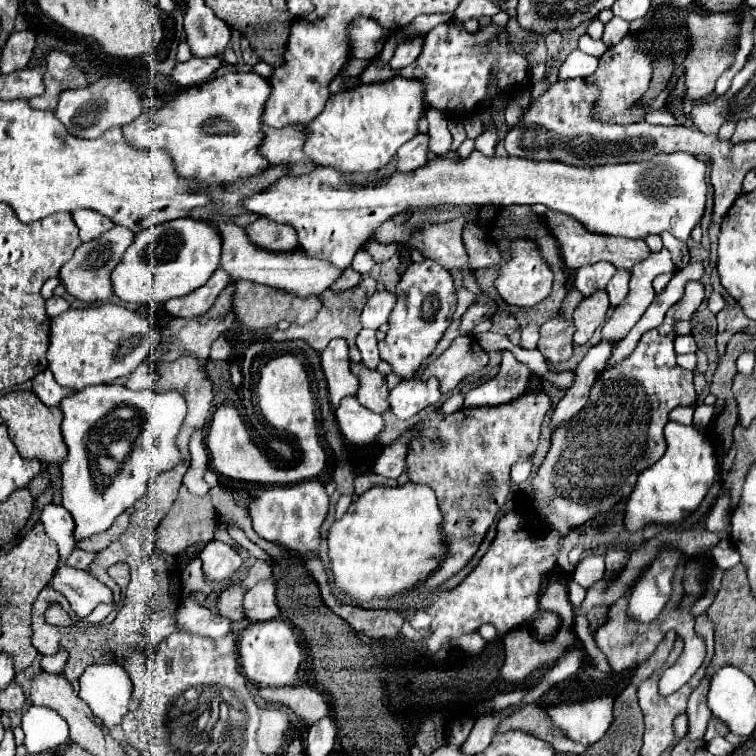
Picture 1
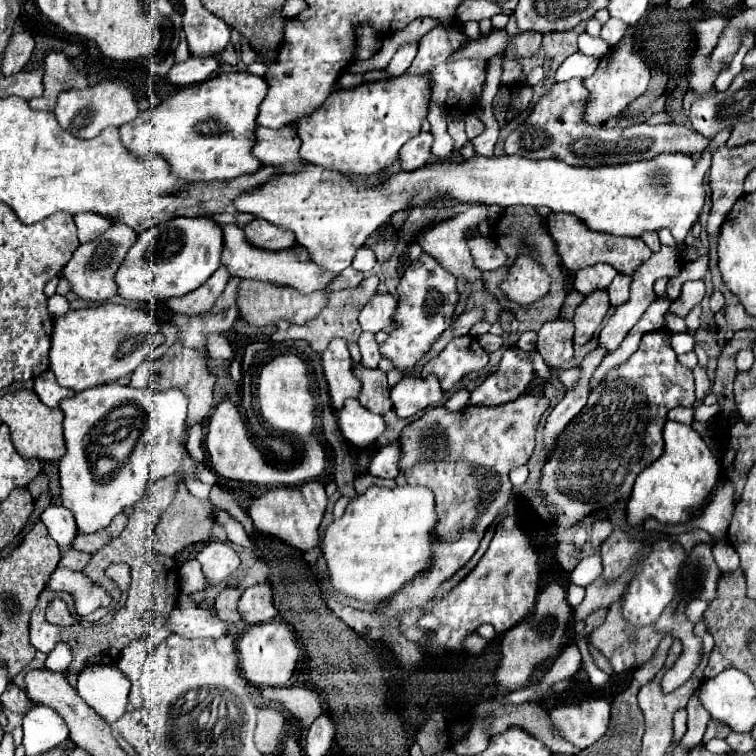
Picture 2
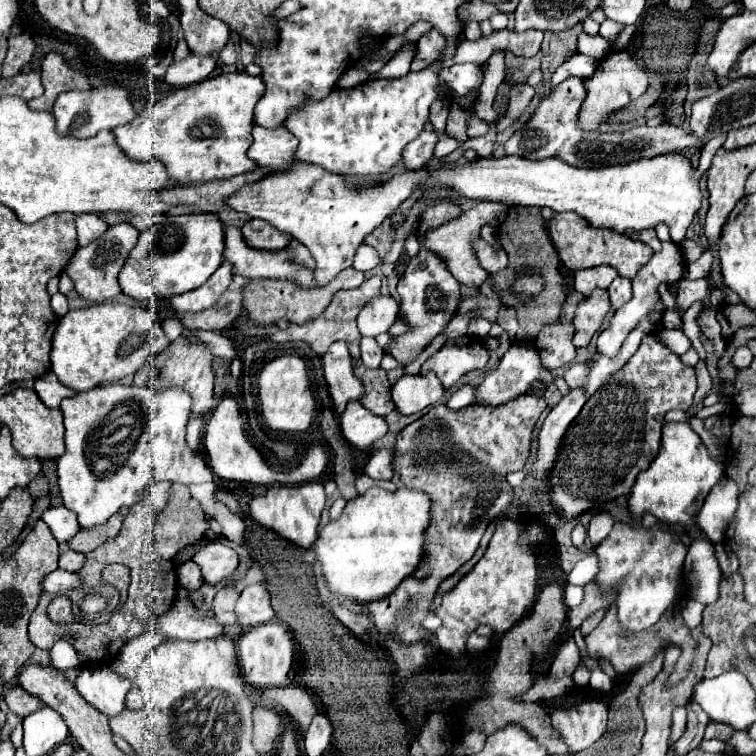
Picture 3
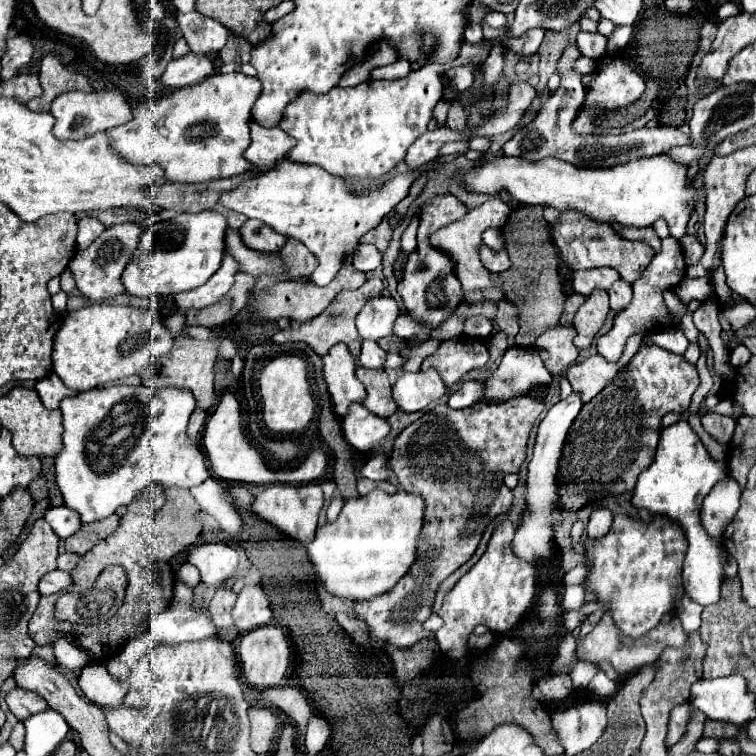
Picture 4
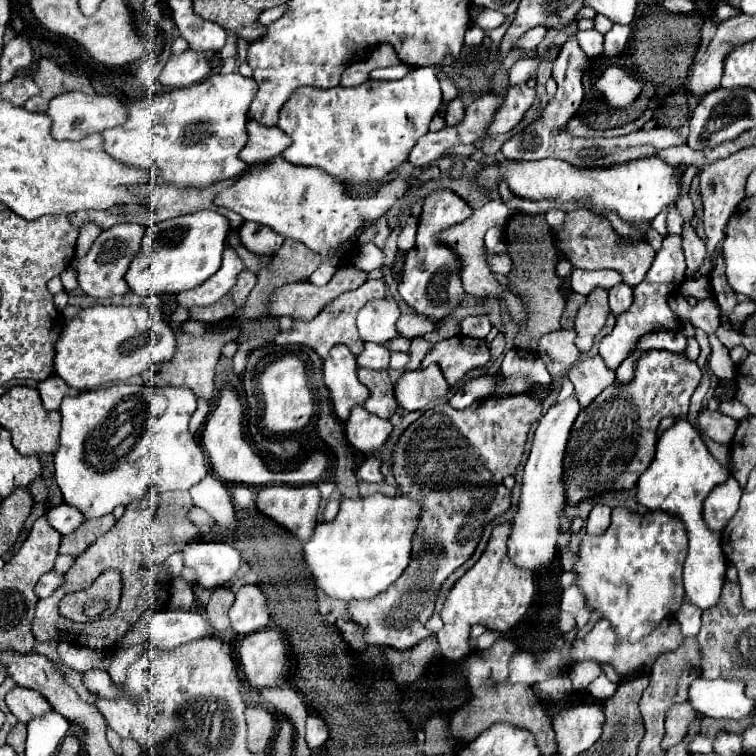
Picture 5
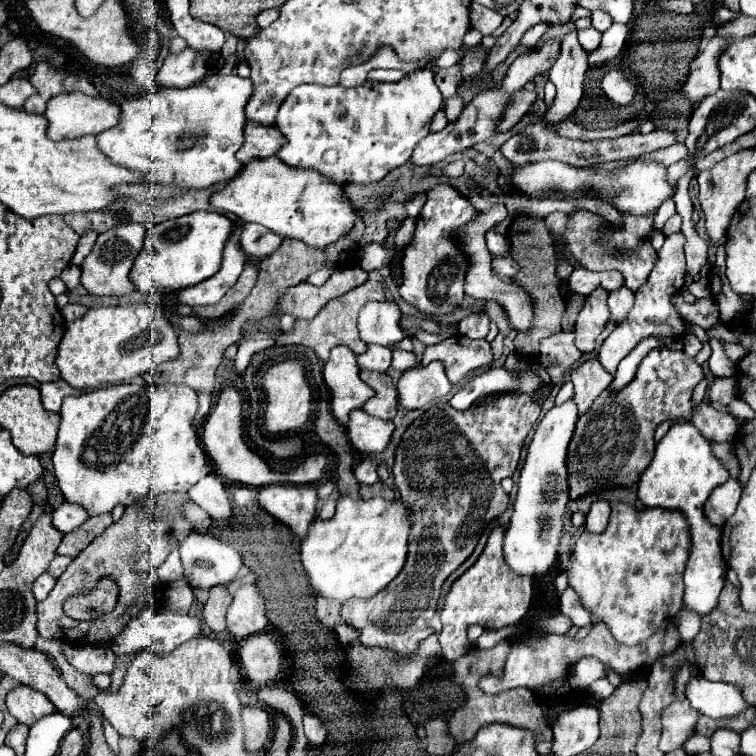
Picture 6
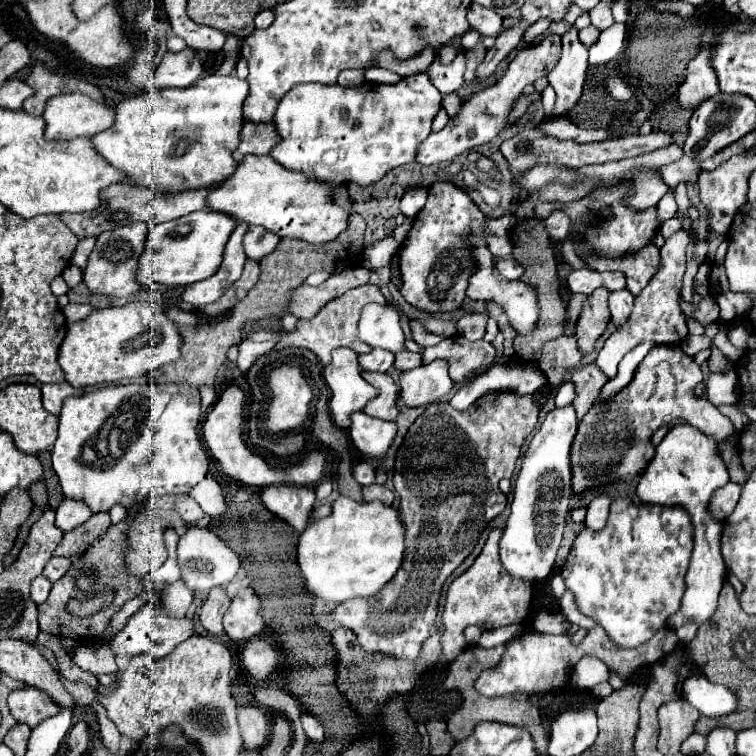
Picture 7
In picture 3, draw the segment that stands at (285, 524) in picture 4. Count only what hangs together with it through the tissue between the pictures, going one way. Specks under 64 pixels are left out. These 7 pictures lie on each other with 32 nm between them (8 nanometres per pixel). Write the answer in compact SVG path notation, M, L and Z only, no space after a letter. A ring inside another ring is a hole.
M308 482L300 486L270 486L266 492L262 492L250 502L250 514L258 524L272 528L292 544L308 548L316 540L316 528L324 504L326 494L320 482Z

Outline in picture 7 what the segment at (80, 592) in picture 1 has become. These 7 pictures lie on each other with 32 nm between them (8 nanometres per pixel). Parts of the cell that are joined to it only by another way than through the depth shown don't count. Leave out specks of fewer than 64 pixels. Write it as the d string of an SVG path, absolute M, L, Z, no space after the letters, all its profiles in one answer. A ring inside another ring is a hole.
M38 576L38 578L34 578L34 580L32 580L32 584L30 584L30 596L32 596L34 604L40 604L40 602L44 602L44 600L48 598L48 592L50 592L50 588L52 588L52 584L50 584L50 580L46 580L44 576Z

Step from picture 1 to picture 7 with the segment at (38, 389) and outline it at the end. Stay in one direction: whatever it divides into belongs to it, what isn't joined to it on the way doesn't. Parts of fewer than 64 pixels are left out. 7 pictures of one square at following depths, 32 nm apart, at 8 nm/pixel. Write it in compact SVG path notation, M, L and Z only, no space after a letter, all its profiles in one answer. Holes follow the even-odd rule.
M64 382L64 384L42 384L42 402L44 402L44 408L50 414L54 414L54 416L60 414L64 398L80 396L80 394L84 394L84 390L82 388L74 388L68 382Z

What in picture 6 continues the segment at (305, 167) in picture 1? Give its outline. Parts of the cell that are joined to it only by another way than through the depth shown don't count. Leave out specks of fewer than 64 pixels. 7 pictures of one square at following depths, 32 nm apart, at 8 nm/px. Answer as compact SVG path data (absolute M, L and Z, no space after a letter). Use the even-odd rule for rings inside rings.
M248 122L244 128L244 144L236 152L240 162L248 162L250 158L266 158L276 154L276 150L284 144L284 136L276 126L264 126L256 122Z

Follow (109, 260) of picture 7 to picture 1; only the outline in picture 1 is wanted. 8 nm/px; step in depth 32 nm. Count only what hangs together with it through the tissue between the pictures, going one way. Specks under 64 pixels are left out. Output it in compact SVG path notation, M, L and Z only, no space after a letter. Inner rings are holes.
M116 224L114 228L110 228L102 236L86 242L86 244L80 244L76 248L72 260L68 260L60 270L60 280L66 284L66 290L84 302L110 300L114 296L114 288L110 282L112 268L116 268L116 264L120 264L120 258L124 256L126 248L132 244L132 240L134 240L132 230Z

